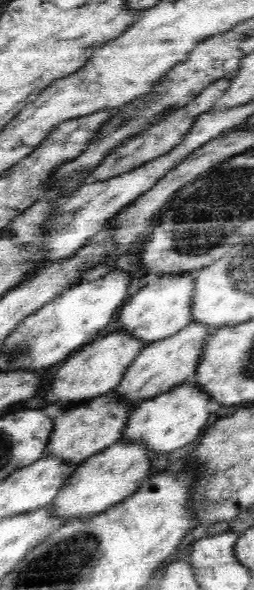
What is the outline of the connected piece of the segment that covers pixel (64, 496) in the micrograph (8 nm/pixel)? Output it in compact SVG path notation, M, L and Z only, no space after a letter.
M120 440L89 456L76 469L49 506L54 515L68 520L90 518L136 492L150 473L150 449L142 441Z

